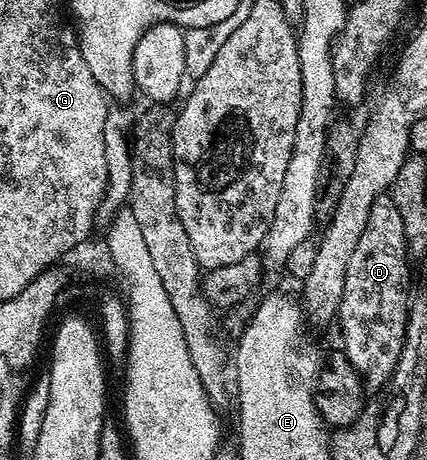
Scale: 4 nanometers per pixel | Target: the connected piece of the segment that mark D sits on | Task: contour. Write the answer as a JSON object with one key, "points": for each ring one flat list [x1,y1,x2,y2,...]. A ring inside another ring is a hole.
{"points":[[380,197,368,213,368,223,344,277,344,293,336,316,342,330,341,350,355,367,363,384,382,387,398,367,406,343,406,261,408,252,404,221,389,197]]}

